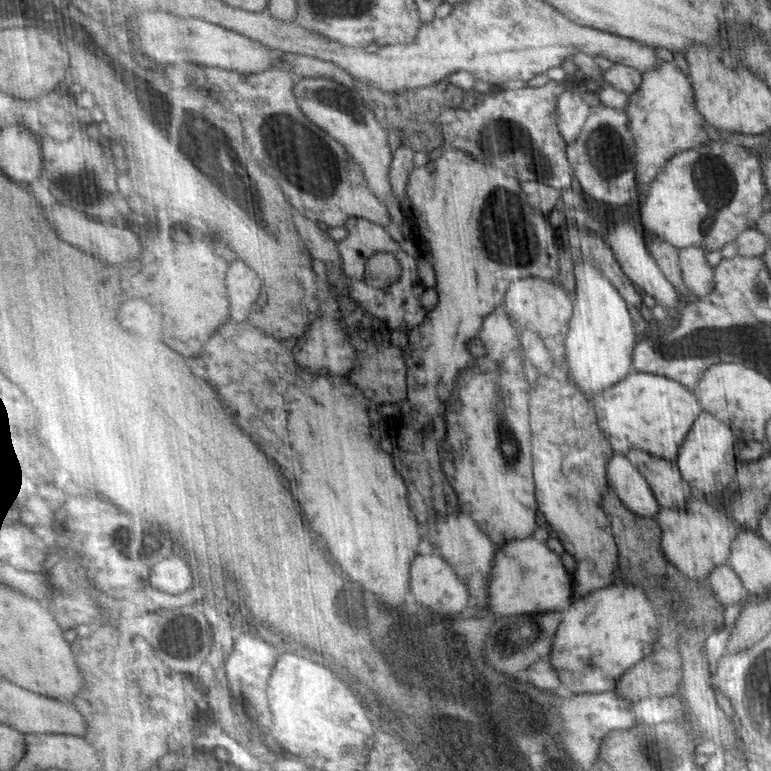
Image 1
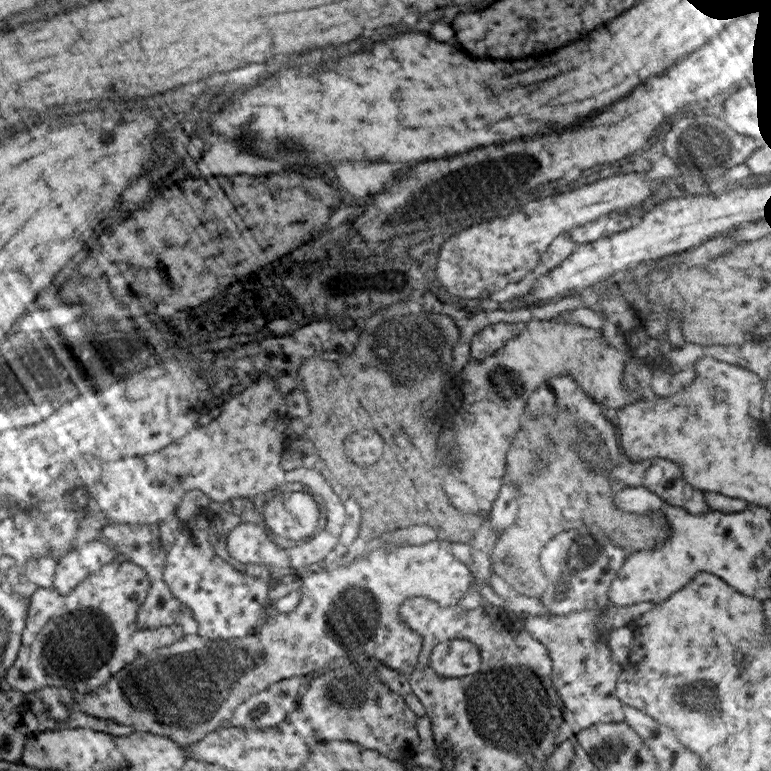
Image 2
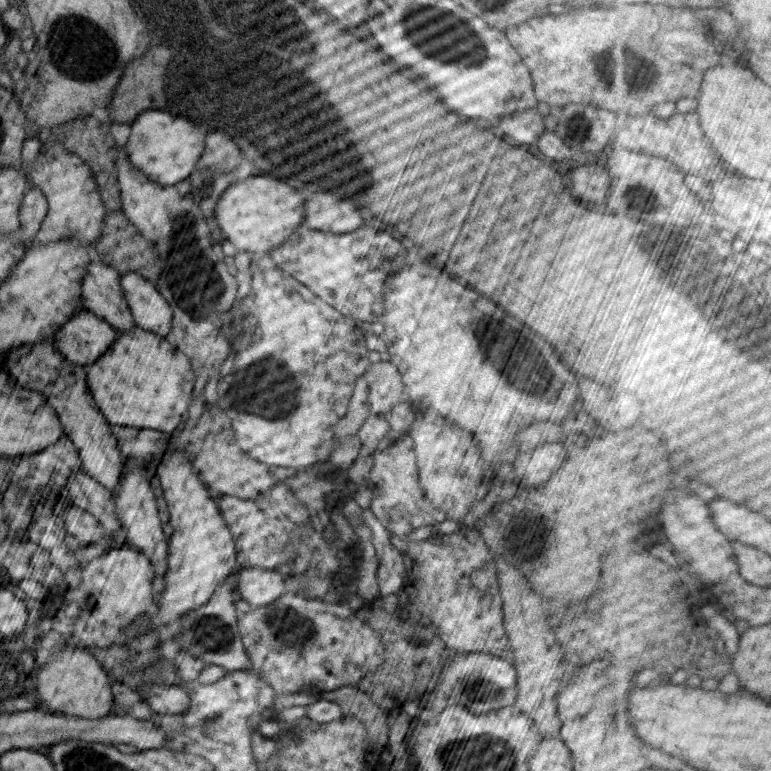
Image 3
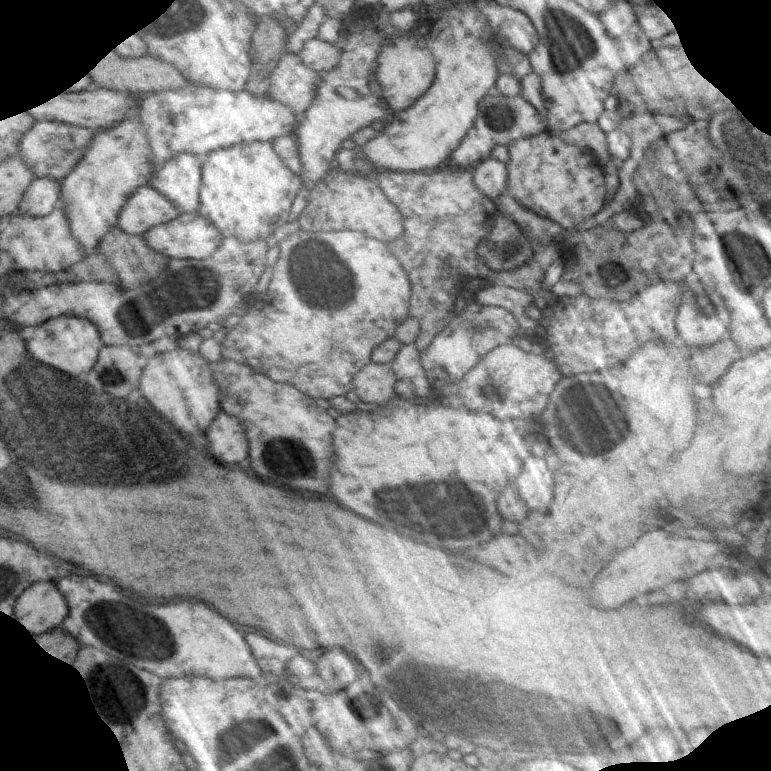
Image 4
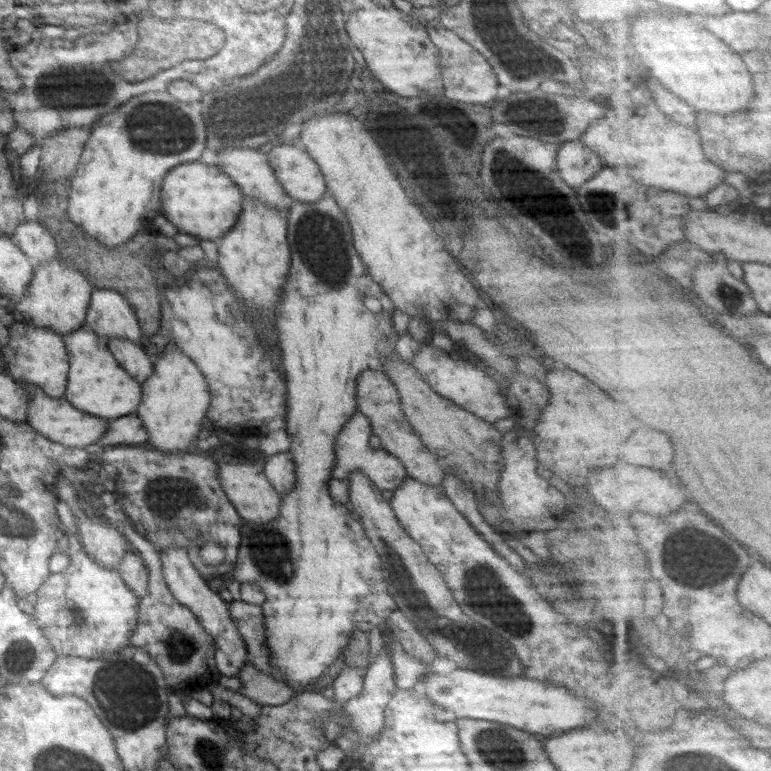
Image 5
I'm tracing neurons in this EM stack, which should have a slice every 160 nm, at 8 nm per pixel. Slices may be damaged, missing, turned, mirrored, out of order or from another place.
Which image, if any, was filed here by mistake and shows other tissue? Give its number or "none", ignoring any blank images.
2

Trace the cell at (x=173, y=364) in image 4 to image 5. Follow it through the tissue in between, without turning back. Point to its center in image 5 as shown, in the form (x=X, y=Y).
(x=199, y=199)

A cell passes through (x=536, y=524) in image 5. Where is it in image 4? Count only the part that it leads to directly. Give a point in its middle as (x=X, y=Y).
(x=536, y=481)

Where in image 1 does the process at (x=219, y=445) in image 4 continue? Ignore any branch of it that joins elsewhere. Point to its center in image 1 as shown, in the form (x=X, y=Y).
(x=433, y=585)

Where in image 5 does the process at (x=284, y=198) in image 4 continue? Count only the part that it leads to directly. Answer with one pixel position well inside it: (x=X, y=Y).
(x=97, y=385)

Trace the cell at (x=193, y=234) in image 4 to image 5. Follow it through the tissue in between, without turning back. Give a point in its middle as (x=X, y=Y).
(x=110, y=316)

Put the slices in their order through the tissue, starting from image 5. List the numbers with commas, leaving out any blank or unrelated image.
5, 1, 3, 4

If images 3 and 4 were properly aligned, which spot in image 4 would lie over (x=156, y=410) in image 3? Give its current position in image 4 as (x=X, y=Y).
(x=277, y=181)

